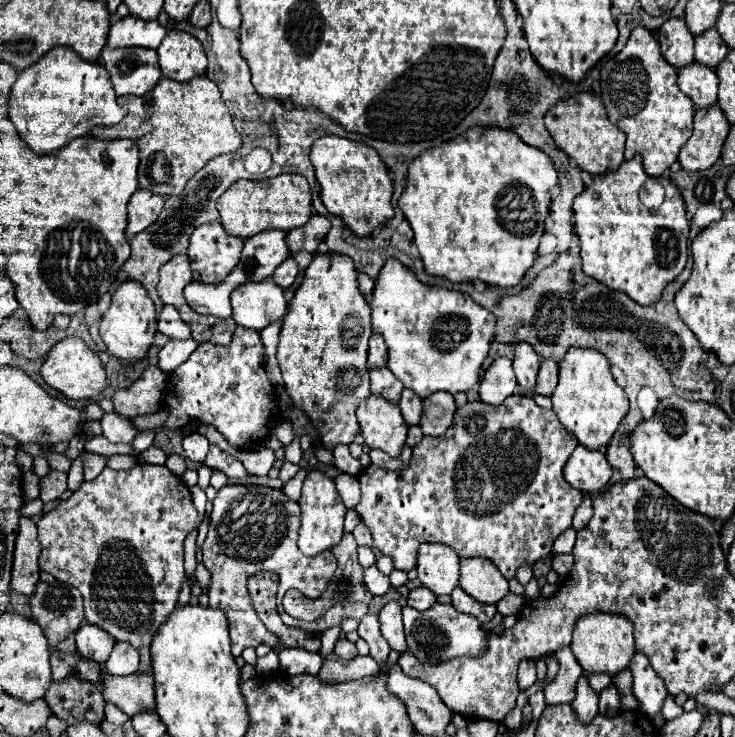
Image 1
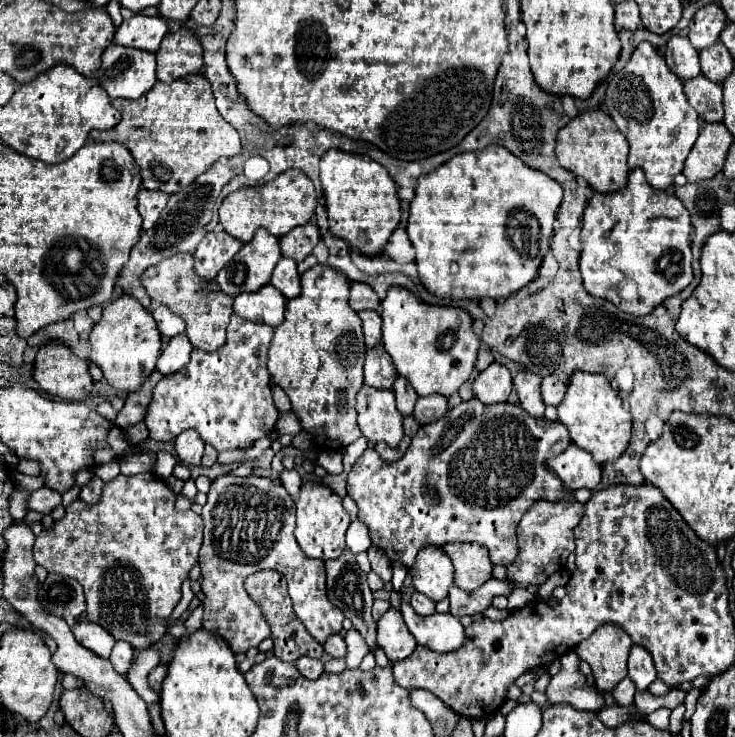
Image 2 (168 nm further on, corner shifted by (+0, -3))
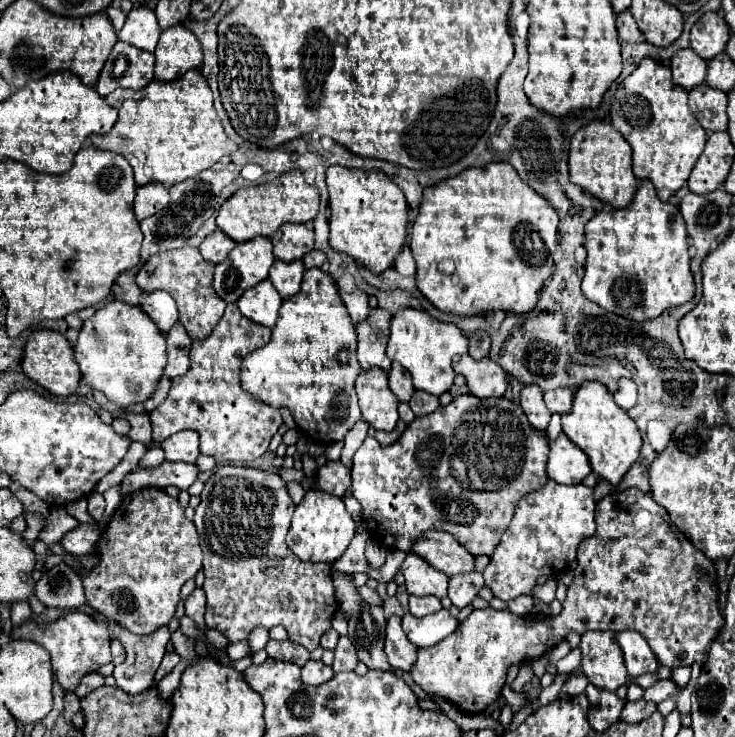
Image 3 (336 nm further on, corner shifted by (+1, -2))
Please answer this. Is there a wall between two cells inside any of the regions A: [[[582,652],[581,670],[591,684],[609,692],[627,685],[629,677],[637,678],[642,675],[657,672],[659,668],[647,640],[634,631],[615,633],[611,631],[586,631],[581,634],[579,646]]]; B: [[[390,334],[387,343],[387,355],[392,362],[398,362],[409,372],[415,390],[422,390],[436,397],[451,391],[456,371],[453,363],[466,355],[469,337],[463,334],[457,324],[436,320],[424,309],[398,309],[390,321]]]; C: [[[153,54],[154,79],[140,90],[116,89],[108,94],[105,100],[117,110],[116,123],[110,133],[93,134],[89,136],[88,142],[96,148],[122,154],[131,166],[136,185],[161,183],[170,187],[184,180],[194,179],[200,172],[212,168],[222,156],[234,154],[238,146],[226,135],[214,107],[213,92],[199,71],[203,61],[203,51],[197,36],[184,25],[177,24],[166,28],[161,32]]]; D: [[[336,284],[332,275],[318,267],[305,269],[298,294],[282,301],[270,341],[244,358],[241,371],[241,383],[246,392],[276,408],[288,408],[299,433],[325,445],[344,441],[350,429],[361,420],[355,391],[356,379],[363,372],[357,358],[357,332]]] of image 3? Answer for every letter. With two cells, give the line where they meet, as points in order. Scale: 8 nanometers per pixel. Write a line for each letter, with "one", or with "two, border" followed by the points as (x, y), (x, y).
A: two, border (616, 633), (615, 637), (621, 649), (629, 676)
B: one
C: two, border (198, 69), (189, 69), (180, 77), (168, 81), (154, 79)
D: one

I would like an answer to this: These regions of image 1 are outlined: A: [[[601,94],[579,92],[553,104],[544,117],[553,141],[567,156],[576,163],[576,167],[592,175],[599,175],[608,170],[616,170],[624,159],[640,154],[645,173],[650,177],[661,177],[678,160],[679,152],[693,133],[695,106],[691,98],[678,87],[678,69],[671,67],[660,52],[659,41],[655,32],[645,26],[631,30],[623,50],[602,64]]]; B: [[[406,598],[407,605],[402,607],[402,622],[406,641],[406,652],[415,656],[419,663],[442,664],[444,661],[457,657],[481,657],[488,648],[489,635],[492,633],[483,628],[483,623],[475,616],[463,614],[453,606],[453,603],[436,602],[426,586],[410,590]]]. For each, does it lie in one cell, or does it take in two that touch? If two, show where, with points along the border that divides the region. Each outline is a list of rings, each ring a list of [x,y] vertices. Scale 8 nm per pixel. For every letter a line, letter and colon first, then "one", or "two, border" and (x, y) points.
A: two, border (600, 95), (599, 97), (606, 116), (625, 135), (624, 158)
B: two, border (435, 603), (424, 610), (407, 605)

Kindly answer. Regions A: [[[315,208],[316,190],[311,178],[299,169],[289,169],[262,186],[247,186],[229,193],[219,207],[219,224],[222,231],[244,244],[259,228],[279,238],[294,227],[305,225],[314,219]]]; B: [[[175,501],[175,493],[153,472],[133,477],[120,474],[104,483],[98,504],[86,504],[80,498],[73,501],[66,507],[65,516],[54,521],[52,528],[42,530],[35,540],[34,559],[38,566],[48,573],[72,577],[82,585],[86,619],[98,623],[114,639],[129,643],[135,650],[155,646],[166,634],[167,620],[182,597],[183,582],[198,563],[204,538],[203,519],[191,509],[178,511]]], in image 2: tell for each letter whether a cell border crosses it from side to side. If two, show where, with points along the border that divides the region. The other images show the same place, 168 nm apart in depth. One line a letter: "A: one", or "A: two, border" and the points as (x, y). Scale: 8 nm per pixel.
A: one
B: one

